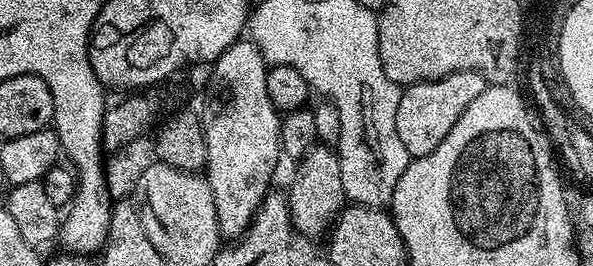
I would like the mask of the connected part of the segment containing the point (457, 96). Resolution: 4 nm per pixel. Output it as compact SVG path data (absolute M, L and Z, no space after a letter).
M475 69L471 71L455 71L446 77L440 77L434 81L420 81L414 85L406 85L401 89L399 99L399 111L395 111L395 131L399 131L399 140L403 142L403 147L407 147L410 158L431 155L443 139L447 139L447 131L459 123L459 115L471 107L471 102L487 88L487 82L483 75L479 75Z

